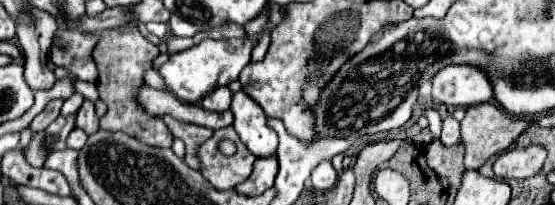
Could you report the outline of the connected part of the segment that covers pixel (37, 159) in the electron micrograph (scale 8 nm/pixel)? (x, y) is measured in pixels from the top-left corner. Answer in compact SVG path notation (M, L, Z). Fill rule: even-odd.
M75 115L59 116L45 131L35 133L29 145L23 149L27 163L31 167L43 167L49 153L65 149L65 139L73 127L75 127Z

